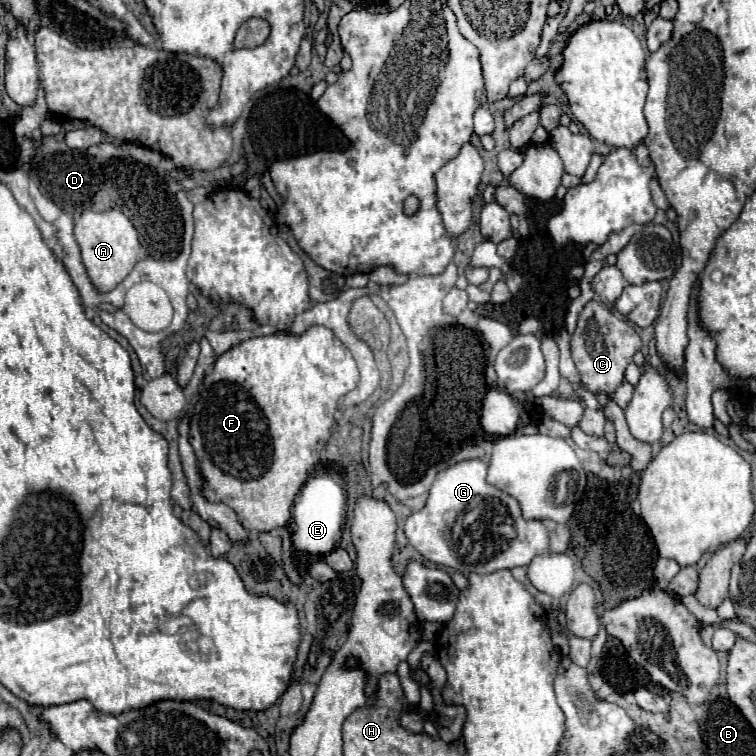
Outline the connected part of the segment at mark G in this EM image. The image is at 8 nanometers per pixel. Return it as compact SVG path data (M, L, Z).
M482 458L462 460L456 462L450 468L444 468L438 472L428 502L422 510L414 512L404 526L404 532L410 540L410 544L430 562L446 568L454 568L462 572L464 576L476 572L476 574L492 574L502 568L516 568L516 566L528 566L530 560L536 554L544 554L548 550L548 530L542 524L542 520L524 520L520 512L520 504L514 496L508 496L506 492L500 492L500 488L492 488L486 480L488 474L488 462Z

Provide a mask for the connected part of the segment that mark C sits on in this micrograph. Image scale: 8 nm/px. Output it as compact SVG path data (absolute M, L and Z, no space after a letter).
M590 300L580 312L576 332L572 334L572 358L580 372L584 386L590 392L606 392L612 394L620 382L624 380L624 370L632 362L634 352L642 346L640 336L634 326L630 326L622 316L616 316L604 304Z

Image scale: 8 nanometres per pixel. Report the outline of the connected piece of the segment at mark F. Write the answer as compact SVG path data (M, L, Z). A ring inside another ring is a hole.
M312 326L304 334L254 336L224 352L200 384L200 398L190 416L190 444L200 460L204 498L228 504L248 532L282 528L292 516L292 504L308 476L316 470L334 426L340 400L356 388L360 372L356 360L334 332Z

